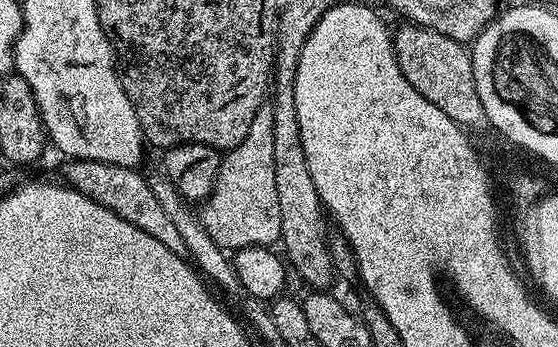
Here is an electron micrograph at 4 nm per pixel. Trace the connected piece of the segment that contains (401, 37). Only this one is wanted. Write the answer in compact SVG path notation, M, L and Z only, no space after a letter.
M412 24L402 27L398 34L396 31L392 35L391 54L403 76L407 76L411 88L431 100L439 112L443 112L458 126L470 131L479 129L481 125L484 127L487 119L475 88L472 53L462 43L451 40L451 36L443 36L434 30L425 30Z

